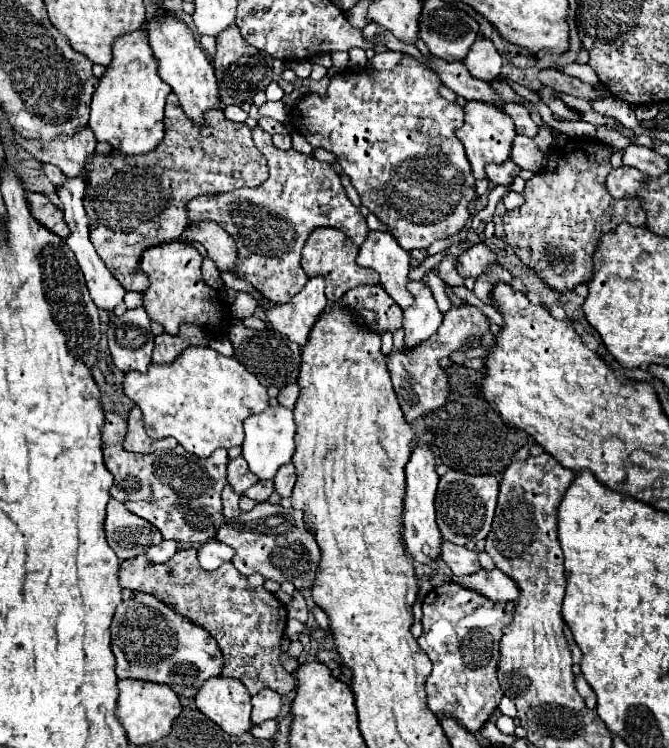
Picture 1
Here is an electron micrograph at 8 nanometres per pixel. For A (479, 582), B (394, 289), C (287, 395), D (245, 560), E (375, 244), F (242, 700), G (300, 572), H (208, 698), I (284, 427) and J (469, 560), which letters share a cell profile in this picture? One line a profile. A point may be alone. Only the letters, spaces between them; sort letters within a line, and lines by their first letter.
A
B E
C
D G
F H
I
J

